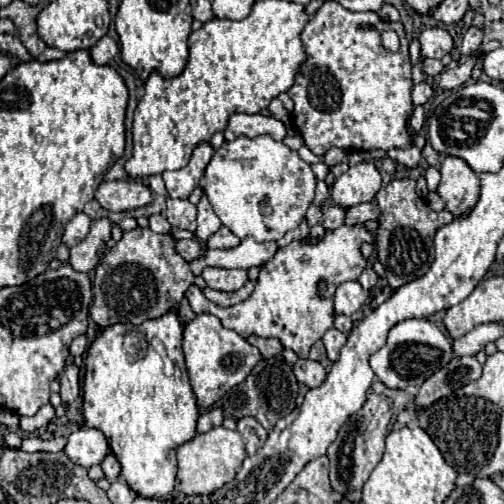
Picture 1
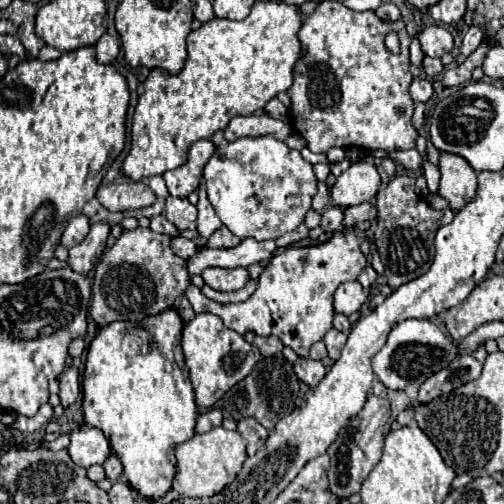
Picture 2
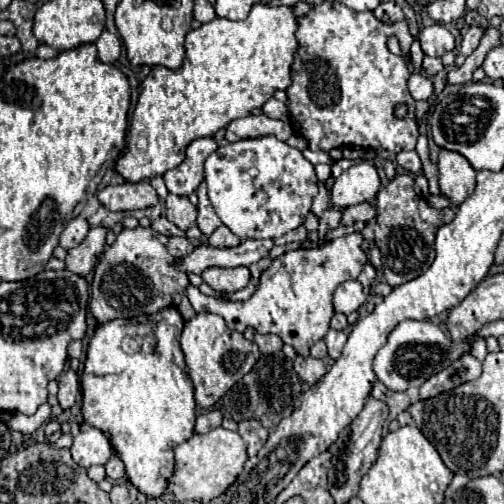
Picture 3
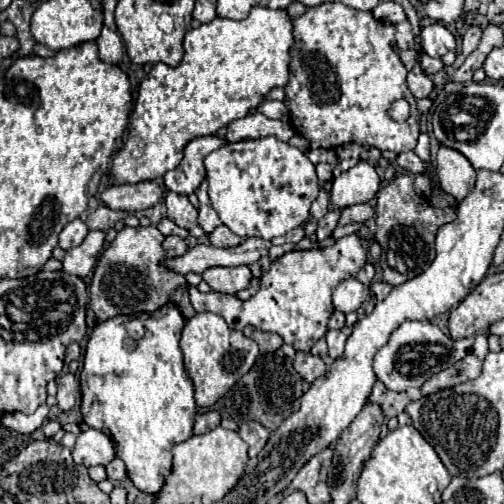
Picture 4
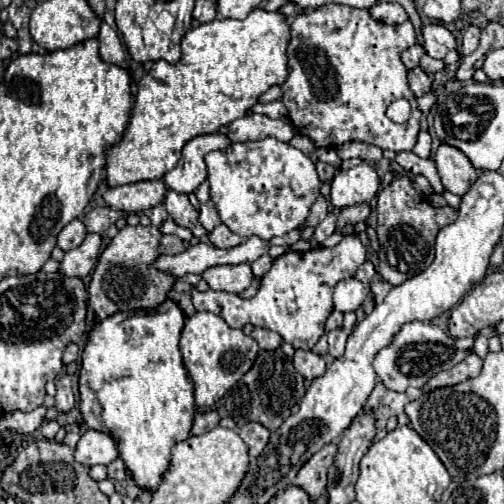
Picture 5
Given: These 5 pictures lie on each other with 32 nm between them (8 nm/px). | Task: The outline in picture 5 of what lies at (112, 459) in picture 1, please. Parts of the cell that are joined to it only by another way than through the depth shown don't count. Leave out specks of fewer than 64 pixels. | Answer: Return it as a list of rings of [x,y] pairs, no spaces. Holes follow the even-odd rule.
[[[122,458],[114,460],[112,464],[108,464],[108,478],[112,482],[122,482],[126,478],[126,466],[124,466],[124,460]]]

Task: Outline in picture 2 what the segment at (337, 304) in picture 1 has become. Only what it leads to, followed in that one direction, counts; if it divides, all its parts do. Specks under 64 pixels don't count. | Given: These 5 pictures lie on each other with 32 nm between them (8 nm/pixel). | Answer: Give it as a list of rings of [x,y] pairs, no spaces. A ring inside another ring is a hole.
[[[344,282],[334,292],[334,312],[350,316],[352,312],[360,310],[366,302],[366,292],[360,282]]]

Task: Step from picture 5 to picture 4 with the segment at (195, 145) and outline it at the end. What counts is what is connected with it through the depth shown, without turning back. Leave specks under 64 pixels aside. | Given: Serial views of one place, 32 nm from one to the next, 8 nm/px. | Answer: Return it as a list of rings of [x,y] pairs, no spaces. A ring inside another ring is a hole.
[[[200,136],[194,138],[186,148],[184,148],[184,158],[182,162],[164,174],[164,184],[168,190],[176,194],[192,194],[200,182],[206,178],[204,170],[204,156],[208,156],[212,150],[218,150],[224,146],[226,140],[218,136]]]

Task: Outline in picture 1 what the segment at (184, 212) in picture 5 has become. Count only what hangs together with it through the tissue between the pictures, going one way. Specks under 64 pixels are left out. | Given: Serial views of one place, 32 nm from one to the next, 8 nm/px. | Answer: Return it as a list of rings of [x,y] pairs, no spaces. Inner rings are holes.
[[[166,200],[166,218],[174,228],[182,230],[196,230],[196,206],[190,204],[190,200]]]

